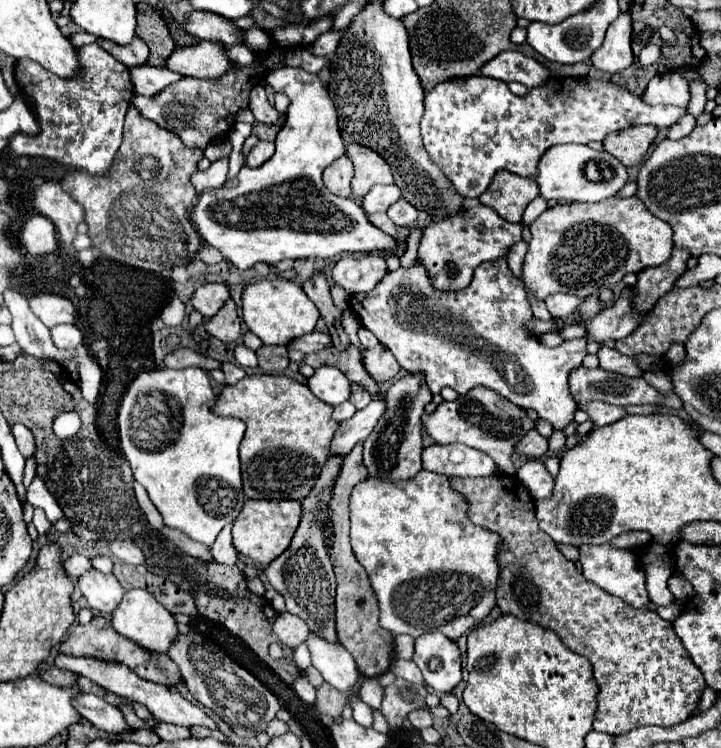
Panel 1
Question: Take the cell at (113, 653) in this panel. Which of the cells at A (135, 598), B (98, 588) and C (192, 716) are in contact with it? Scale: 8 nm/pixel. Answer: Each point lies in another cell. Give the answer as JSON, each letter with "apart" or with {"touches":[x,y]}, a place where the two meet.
{"A":{"touches":[132,639]},"B":{"touches":[102,614]},"C":{"touches":[119,663]}}

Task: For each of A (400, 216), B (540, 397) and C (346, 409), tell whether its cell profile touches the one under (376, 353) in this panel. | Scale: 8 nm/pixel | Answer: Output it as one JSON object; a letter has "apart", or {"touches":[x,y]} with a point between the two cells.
{"A":"apart","B":{"touches":[391,353]},"C":"apart"}

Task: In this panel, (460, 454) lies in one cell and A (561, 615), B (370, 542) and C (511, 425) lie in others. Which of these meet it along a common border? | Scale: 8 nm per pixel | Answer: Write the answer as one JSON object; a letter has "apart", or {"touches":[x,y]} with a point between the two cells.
{"A":{"touches":[477,477]},"B":{"touches":[436,473]},"C":{"touches":[475,449]}}

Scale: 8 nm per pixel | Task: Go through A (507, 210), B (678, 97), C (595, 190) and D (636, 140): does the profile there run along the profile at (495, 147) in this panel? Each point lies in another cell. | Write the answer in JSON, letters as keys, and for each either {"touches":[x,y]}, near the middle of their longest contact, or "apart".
{"A":{"touches":[509,171]},"B":{"touches":[660,104]},"C":{"touches":[555,145]},"D":{"touches":[629,127]}}

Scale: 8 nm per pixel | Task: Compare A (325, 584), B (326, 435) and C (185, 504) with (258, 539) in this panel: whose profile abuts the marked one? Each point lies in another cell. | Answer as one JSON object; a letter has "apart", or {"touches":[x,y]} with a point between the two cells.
{"A":{"touches":[291,538]},"B":{"touches":[274,498]},"C":{"touches":[240,511]}}

